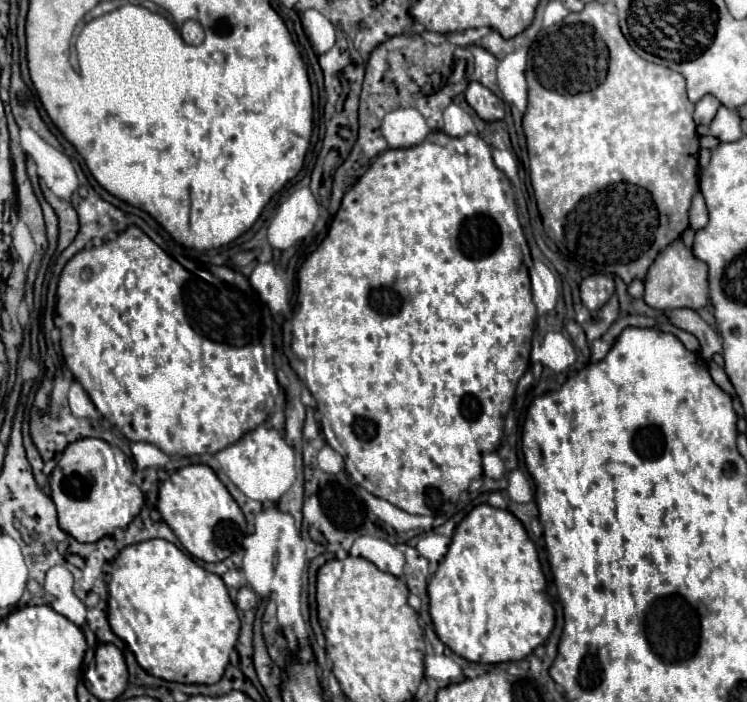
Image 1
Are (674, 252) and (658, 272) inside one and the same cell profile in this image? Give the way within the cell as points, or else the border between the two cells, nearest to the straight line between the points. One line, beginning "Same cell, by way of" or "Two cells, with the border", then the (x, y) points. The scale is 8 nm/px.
Same cell, by way of (664, 262)

